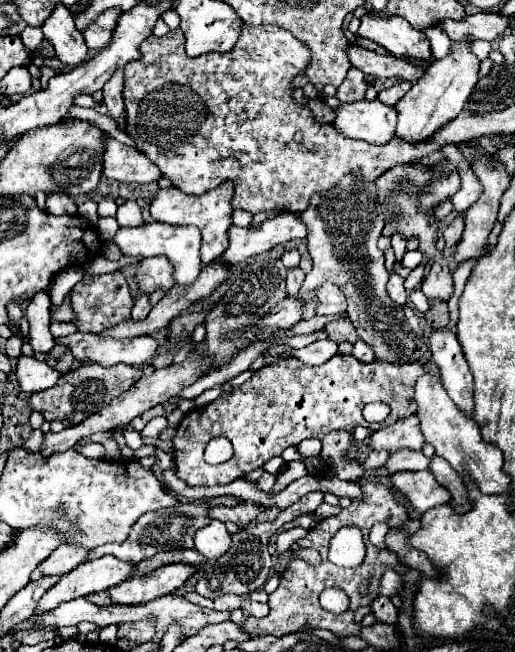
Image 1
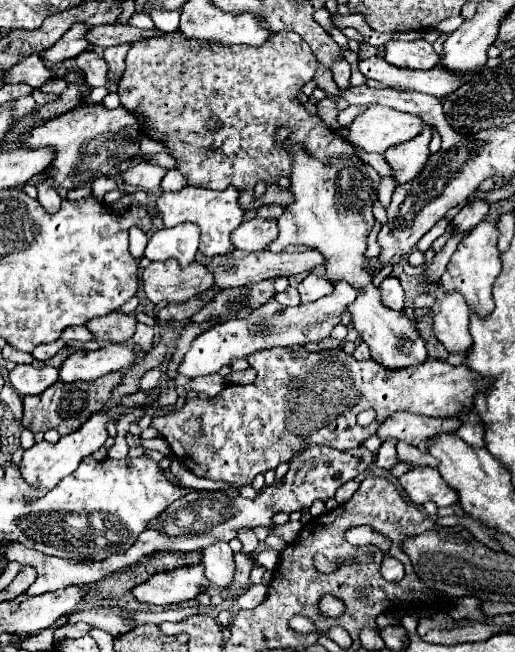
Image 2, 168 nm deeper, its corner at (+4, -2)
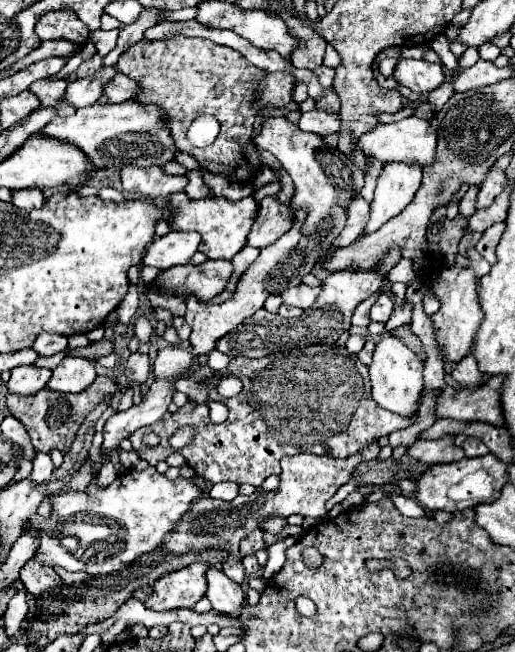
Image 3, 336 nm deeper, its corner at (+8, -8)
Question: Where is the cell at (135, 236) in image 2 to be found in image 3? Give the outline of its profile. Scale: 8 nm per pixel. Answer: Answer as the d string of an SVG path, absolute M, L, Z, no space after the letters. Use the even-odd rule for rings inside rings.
M130 284L128 294L126 294L124 300L120 302L120 306L116 308L118 320L120 320L124 326L132 326L132 318L134 318L136 310L138 310L138 288Z

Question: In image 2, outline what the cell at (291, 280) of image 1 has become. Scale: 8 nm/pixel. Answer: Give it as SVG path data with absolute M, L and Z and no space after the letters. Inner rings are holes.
M288 286L284 292L278 292L274 298L276 298L280 304L284 304L284 306L298 306L298 304L300 304L300 294L298 294L298 290L292 288L292 286Z

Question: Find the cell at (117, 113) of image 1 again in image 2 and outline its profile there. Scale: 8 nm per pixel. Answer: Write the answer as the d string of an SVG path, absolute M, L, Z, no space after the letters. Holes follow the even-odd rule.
M120 44L120 46L112 46L112 48L104 50L104 60L108 62L112 84L118 84L124 74L124 58L126 58L128 48L130 48L130 44Z

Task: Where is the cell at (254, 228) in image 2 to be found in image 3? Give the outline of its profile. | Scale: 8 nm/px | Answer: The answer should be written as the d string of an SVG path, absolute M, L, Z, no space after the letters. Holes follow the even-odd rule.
M276 196L262 198L258 218L248 234L248 246L266 248L274 244L274 240L278 240L282 234L286 234L292 228L290 218L292 218L292 208L278 202Z

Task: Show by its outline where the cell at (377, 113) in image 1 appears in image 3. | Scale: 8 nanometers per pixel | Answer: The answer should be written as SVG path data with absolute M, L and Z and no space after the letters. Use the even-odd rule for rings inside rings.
M410 116L400 122L392 124L378 124L372 132L364 134L360 138L360 146L366 156L374 156L380 162L404 162L404 164L418 164L418 166L428 166L434 164L436 160L436 144L438 144L438 134L430 126L428 120Z

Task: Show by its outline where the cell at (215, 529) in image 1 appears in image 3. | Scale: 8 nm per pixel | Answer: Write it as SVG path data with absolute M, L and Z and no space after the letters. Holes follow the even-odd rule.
M210 568L208 574L208 592L206 598L210 600L212 608L220 614L234 614L246 602L246 584L240 586L232 582L222 570Z

